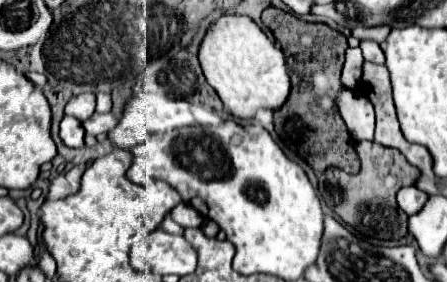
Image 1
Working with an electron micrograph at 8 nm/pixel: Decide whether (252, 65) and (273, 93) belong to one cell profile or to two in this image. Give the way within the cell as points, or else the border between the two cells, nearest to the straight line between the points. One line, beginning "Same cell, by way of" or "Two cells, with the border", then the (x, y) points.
Same cell, by way of (259, 82)

